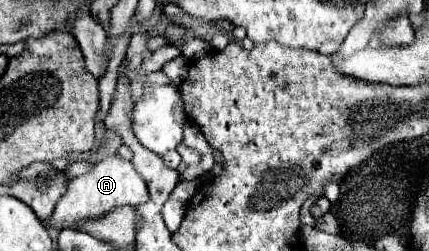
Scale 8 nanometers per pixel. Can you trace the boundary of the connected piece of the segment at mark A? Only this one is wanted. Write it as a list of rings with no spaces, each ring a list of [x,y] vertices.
[[[109,155],[103,161],[99,161],[89,173],[79,175],[73,181],[69,181],[67,191],[59,199],[51,219],[55,219],[57,223],[63,223],[63,225],[71,225],[71,223],[79,223],[85,219],[101,217],[107,211],[111,211],[113,207],[121,207],[121,205],[135,207],[135,205],[147,203],[147,199],[149,199],[147,183],[143,183],[143,177],[137,175],[133,163],[121,159],[119,155]]]

